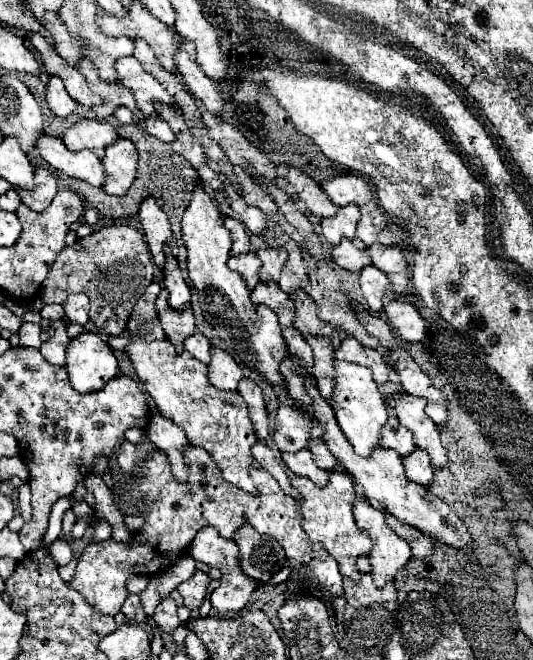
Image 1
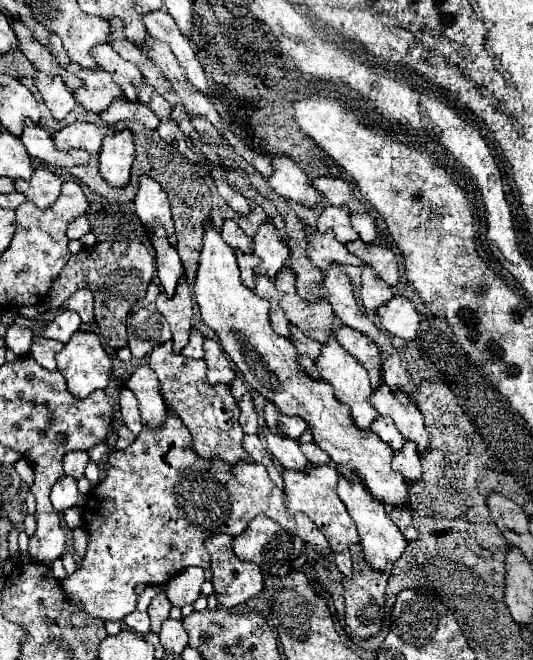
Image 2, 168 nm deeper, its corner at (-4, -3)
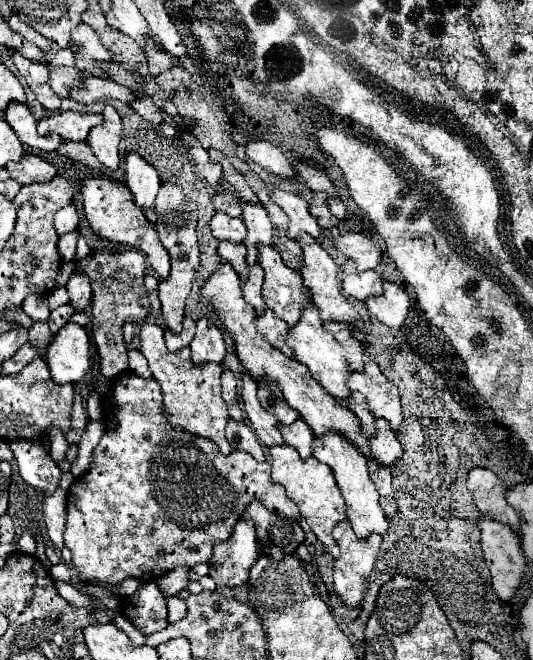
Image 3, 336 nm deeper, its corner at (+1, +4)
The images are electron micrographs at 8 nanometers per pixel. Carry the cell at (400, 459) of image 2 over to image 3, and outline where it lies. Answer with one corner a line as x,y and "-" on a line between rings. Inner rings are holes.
375,420
375,422
377,422
377,432
373,438
369,438
369,446
373,448
373,458
377,464
391,466
403,454
403,448
391,426
385,424
385,420

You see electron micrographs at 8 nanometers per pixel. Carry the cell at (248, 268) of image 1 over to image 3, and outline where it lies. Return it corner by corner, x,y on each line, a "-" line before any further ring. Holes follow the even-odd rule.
219,242
219,248
217,248
219,256
223,262
231,264
233,270
237,272
237,276
241,278
241,282
247,280
247,260
245,260
245,254
247,254
247,248
245,244
233,244
233,242

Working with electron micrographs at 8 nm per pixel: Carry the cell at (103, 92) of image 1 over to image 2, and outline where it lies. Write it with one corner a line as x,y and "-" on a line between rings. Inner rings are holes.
68,63
68,65
70,65
68,71
72,71
78,79
84,81
84,85
74,93
76,101
84,109
92,113
102,113
112,103
112,99
124,97
122,89
110,79
110,75
106,75
106,71
102,69
90,71
90,69
78,67
78,63

